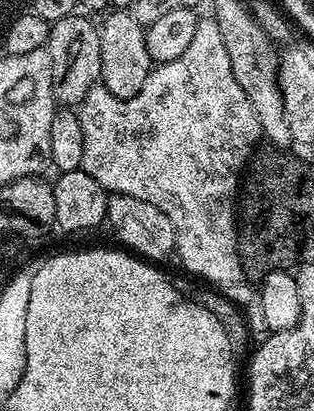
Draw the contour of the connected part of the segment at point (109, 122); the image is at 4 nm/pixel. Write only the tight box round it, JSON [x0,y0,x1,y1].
[77,16,259,279]

